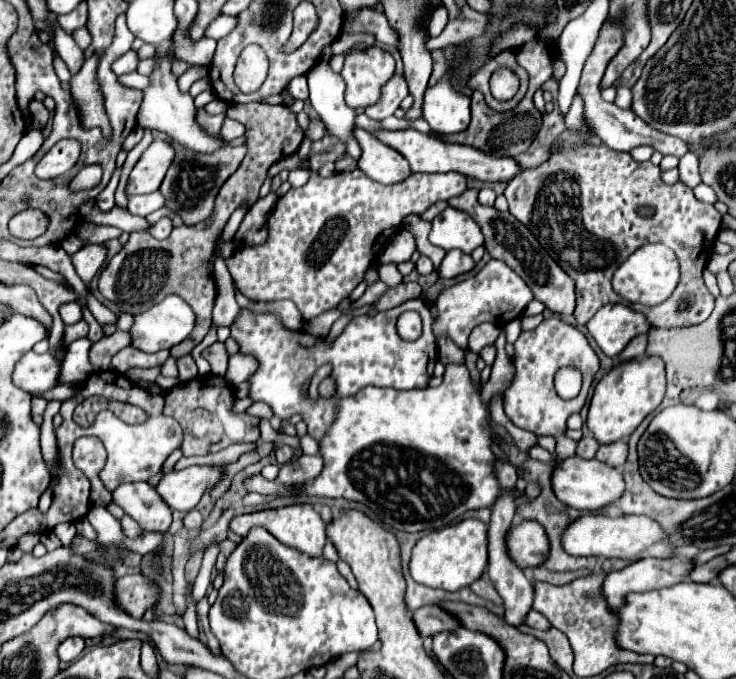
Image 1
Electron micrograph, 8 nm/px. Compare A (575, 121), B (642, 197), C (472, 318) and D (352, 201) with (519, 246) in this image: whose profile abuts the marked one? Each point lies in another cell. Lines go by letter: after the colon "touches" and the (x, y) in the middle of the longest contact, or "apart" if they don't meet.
A: apart
B: touches (548, 254)
C: touches (516, 274)
D: touches (458, 195)

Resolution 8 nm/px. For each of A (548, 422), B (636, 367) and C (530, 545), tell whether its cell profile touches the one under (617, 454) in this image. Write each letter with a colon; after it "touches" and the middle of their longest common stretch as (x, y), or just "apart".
A: apart
B: touches (613, 441)
C: apart

